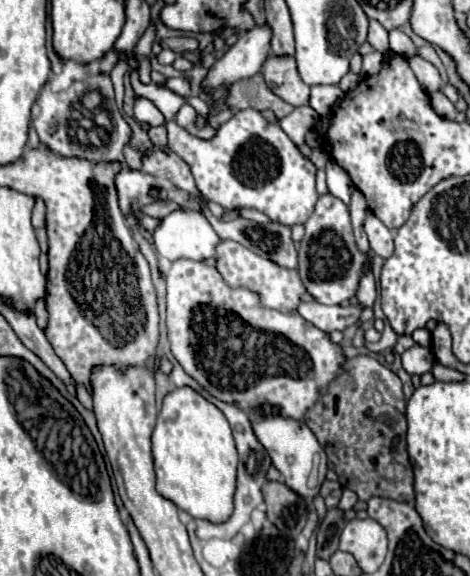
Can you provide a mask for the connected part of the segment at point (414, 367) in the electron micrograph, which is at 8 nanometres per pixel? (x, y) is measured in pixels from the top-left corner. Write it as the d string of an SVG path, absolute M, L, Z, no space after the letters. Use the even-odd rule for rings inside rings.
M412 346L402 354L402 364L408 374L426 374L432 370L434 354L430 348Z

